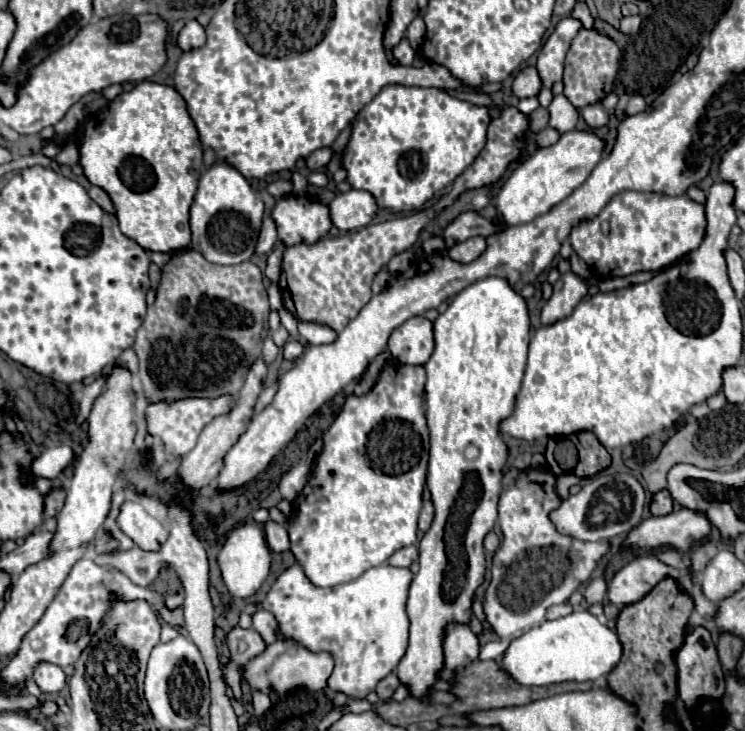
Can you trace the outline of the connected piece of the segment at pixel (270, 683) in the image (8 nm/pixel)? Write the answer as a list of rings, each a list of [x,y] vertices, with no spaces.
[[[278,638],[274,644],[270,644],[262,654],[258,654],[256,658],[252,658],[246,666],[244,666],[244,674],[242,678],[248,682],[250,690],[258,690],[264,694],[276,692],[276,694],[284,694],[292,688],[306,688],[310,692],[320,692],[322,688],[326,688],[326,678],[330,676],[332,670],[332,658],[326,652],[310,652],[304,646],[300,646],[298,642],[290,640],[290,638]]]

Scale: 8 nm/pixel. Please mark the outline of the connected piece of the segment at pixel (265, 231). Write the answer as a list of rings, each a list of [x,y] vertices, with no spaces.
[[[266,218],[262,222],[262,228],[260,228],[260,236],[258,236],[258,244],[256,244],[256,254],[268,254],[268,252],[272,252],[276,240],[278,240],[278,234],[276,234],[274,220]]]

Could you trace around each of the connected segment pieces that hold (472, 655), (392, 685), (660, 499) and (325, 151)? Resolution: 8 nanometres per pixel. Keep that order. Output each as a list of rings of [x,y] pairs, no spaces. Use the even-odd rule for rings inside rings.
[[[450,624],[446,628],[444,638],[444,656],[446,656],[446,668],[456,670],[464,668],[470,662],[474,662],[480,654],[480,644],[476,634],[464,626],[464,624]]]
[[[392,672],[392,674],[388,674],[388,676],[378,684],[376,694],[378,694],[378,698],[380,698],[382,702],[386,702],[386,700],[392,698],[392,694],[396,692],[396,688],[398,688],[398,676]]]
[[[660,490],[658,494],[652,496],[650,512],[652,512],[652,516],[666,516],[672,512],[672,498],[670,498],[668,490]]]
[[[322,148],[322,150],[316,150],[306,162],[308,162],[308,168],[312,170],[324,170],[330,158],[332,158],[332,148]]]

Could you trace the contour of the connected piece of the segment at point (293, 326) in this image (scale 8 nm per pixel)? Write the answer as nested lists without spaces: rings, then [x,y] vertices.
[[[286,308],[280,309],[278,313],[280,316],[281,324],[287,329],[292,337],[295,337],[298,334],[298,320],[296,320],[296,318],[294,318],[294,316],[292,316],[292,314],[286,310]]]

